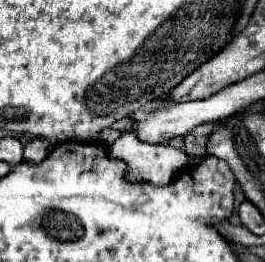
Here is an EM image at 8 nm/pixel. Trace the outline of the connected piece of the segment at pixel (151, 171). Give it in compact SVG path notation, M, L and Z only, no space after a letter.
M128 131L110 147L110 157L128 163L130 179L142 179L154 185L170 183L170 179L182 173L190 163L184 151L162 143L142 143L138 135L130 135Z

